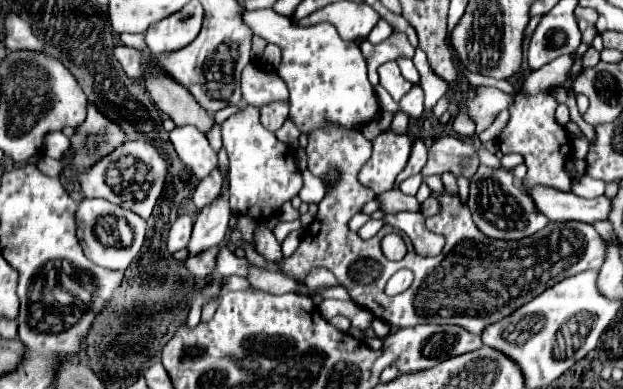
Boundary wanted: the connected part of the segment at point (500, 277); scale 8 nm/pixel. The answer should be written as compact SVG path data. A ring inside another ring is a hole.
M330 126L330 130L314 130L314 134L308 134L308 170L318 176L324 186L326 186L326 196L320 200L318 204L318 214L314 218L314 222L304 230L302 242L296 248L296 252L288 258L282 258L278 264L280 272L300 284L304 284L306 276L317 266L322 266L326 270L330 270L340 286L344 286L350 296L354 298L354 302L366 310L370 310L376 318L388 322L392 328L404 328L404 326L418 326L418 324L454 324L454 326L462 326L464 330L470 330L472 334L480 334L490 322L498 322L504 316L508 316L512 310L516 310L518 306L530 302L532 298L536 298L538 294L542 294L546 288L562 282L568 276L574 276L578 272L584 270L598 270L602 266L604 260L604 242L600 238L600 234L586 222L550 222L546 226L546 230L540 230L534 236L516 240L516 242L506 242L506 240L492 240L486 238L476 224L472 222L472 214L470 210L460 202L458 196L450 196L446 194L432 194L434 198L438 198L442 202L442 212L438 216L426 218L426 228L434 230L436 234L442 234L446 238L446 244L442 248L442 252L438 256L420 256L416 254L410 238L402 236L406 246L408 246L408 254L402 258L402 262L390 262L382 250L380 250L380 240L384 234L392 232L392 226L383 226L382 230L370 238L370 240L362 240L356 232L352 232L348 228L348 222L355 214L362 210L362 206L371 200L374 200L376 194L362 186L358 182L358 168L364 164L366 158L370 158L370 140L366 140L358 130L338 130L338 126ZM330 170L338 170L338 178L336 182L328 180L328 172ZM400 268L410 268L414 272L414 282L412 286L404 292L398 294L394 298L384 294L384 286L388 282L388 278L398 272Z

